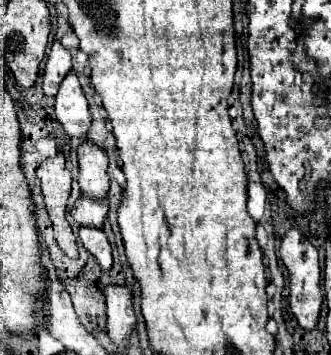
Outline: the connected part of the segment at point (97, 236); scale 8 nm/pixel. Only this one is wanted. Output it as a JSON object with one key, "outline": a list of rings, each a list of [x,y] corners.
{"outline":[[[80,228],[80,240],[84,248],[98,260],[102,270],[110,270],[112,266],[112,250],[110,242],[98,228]]]}

